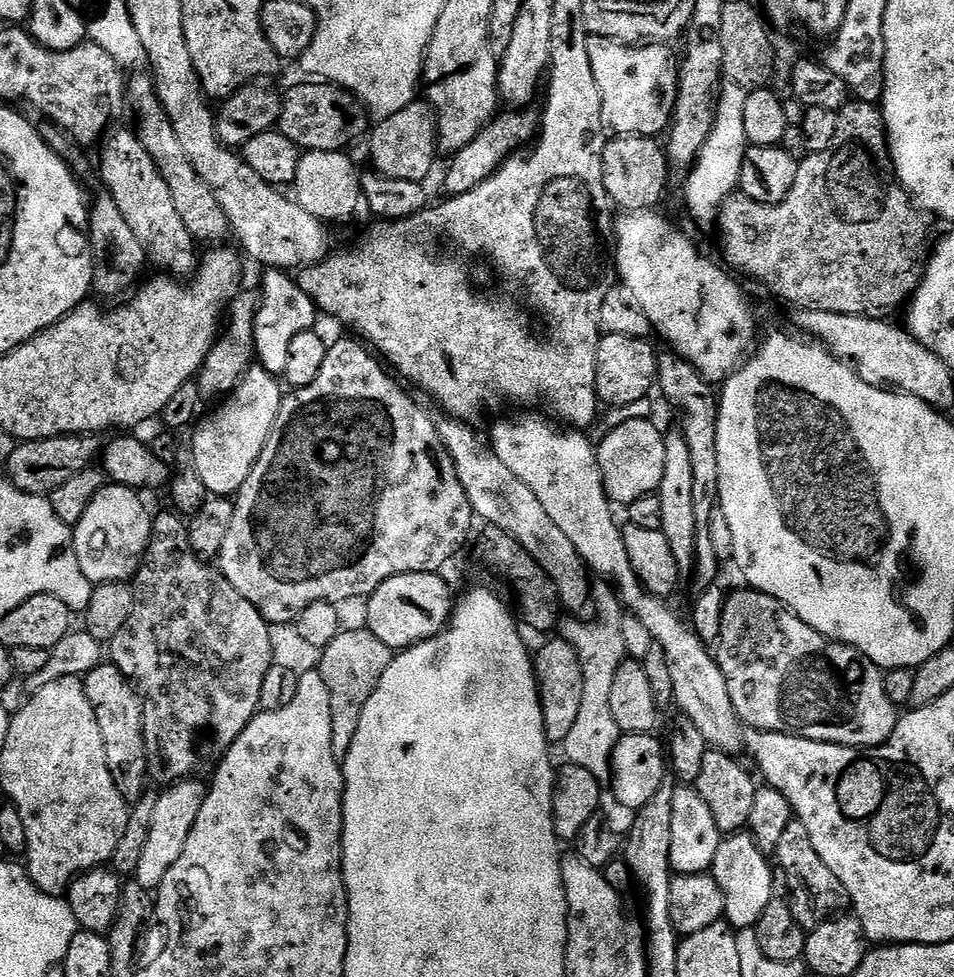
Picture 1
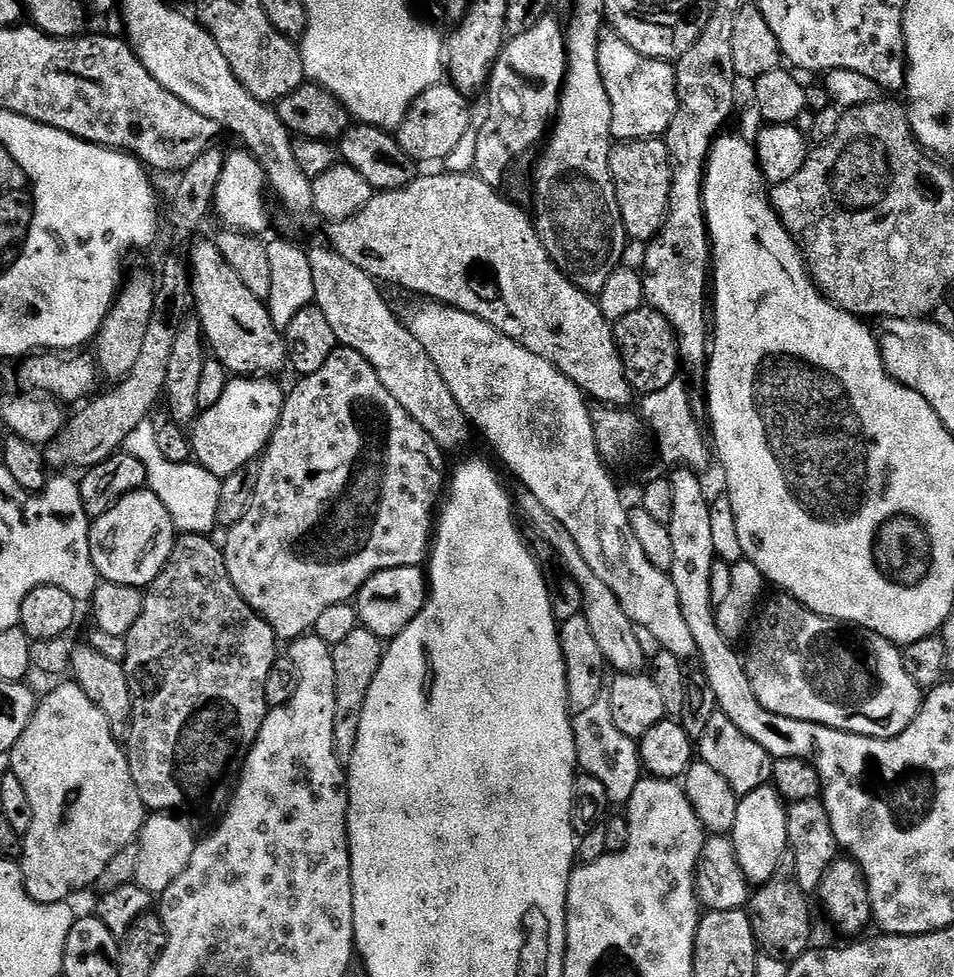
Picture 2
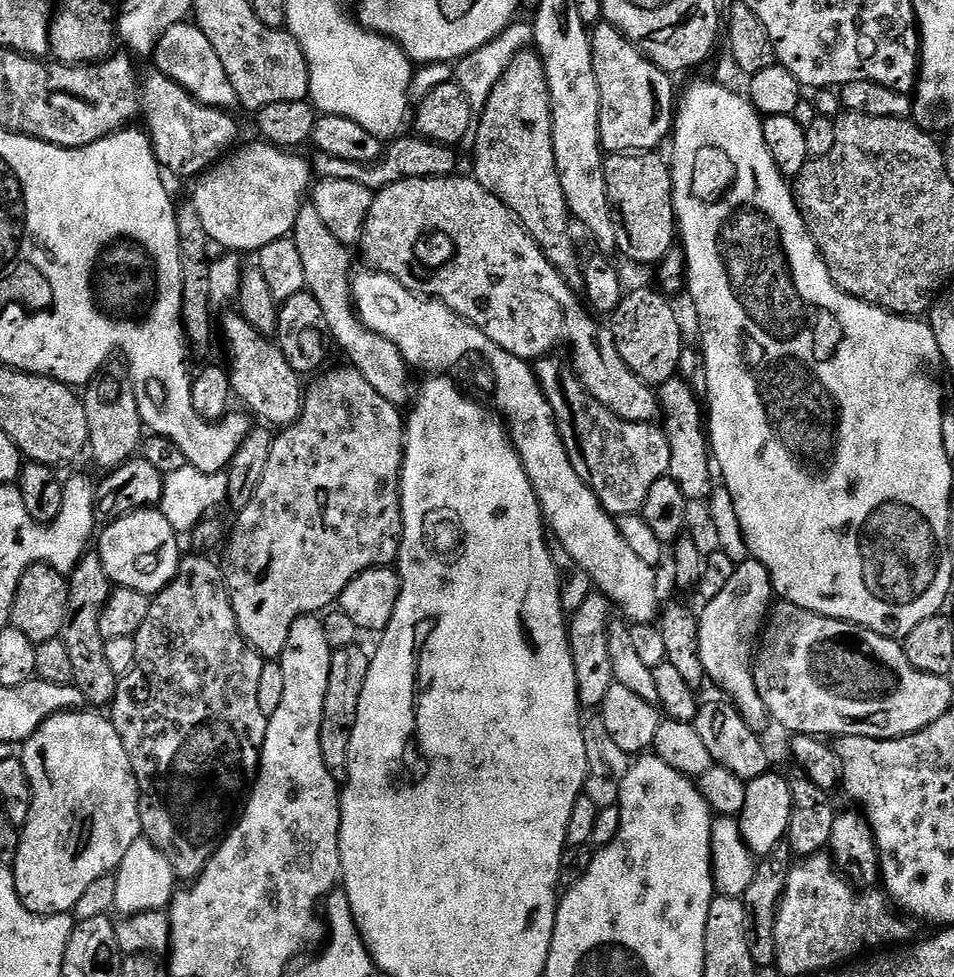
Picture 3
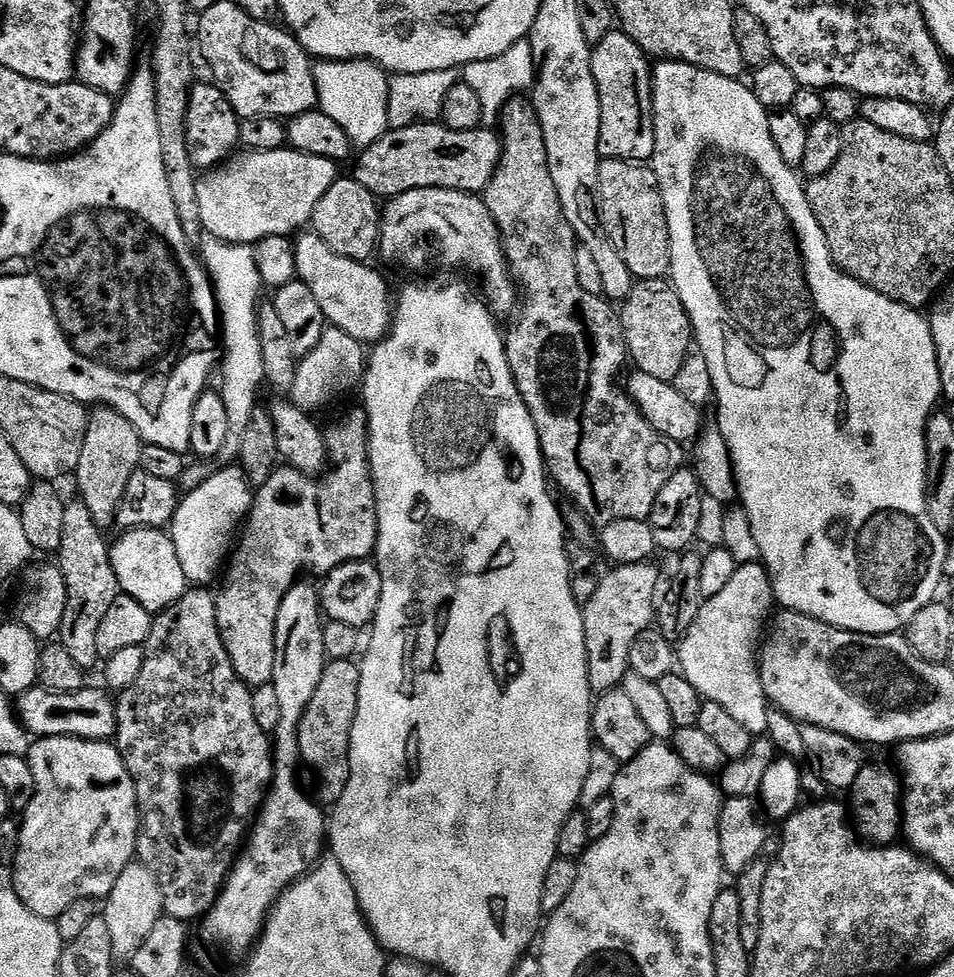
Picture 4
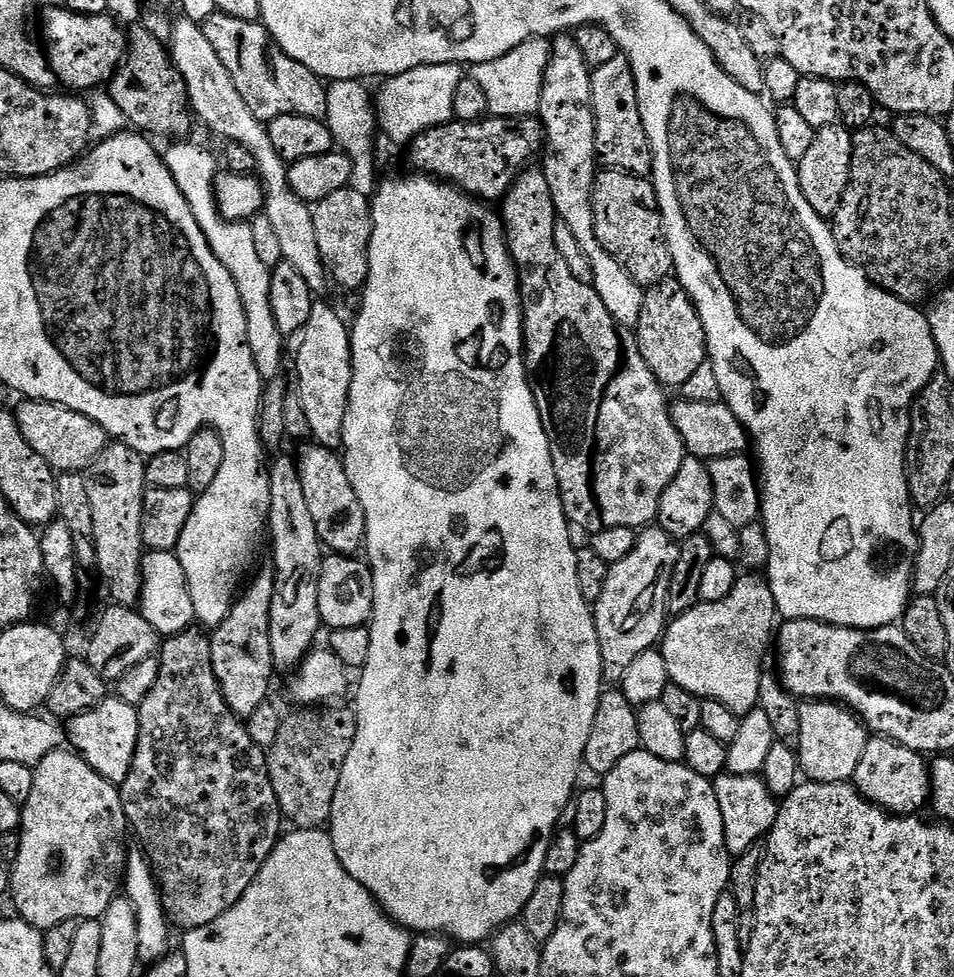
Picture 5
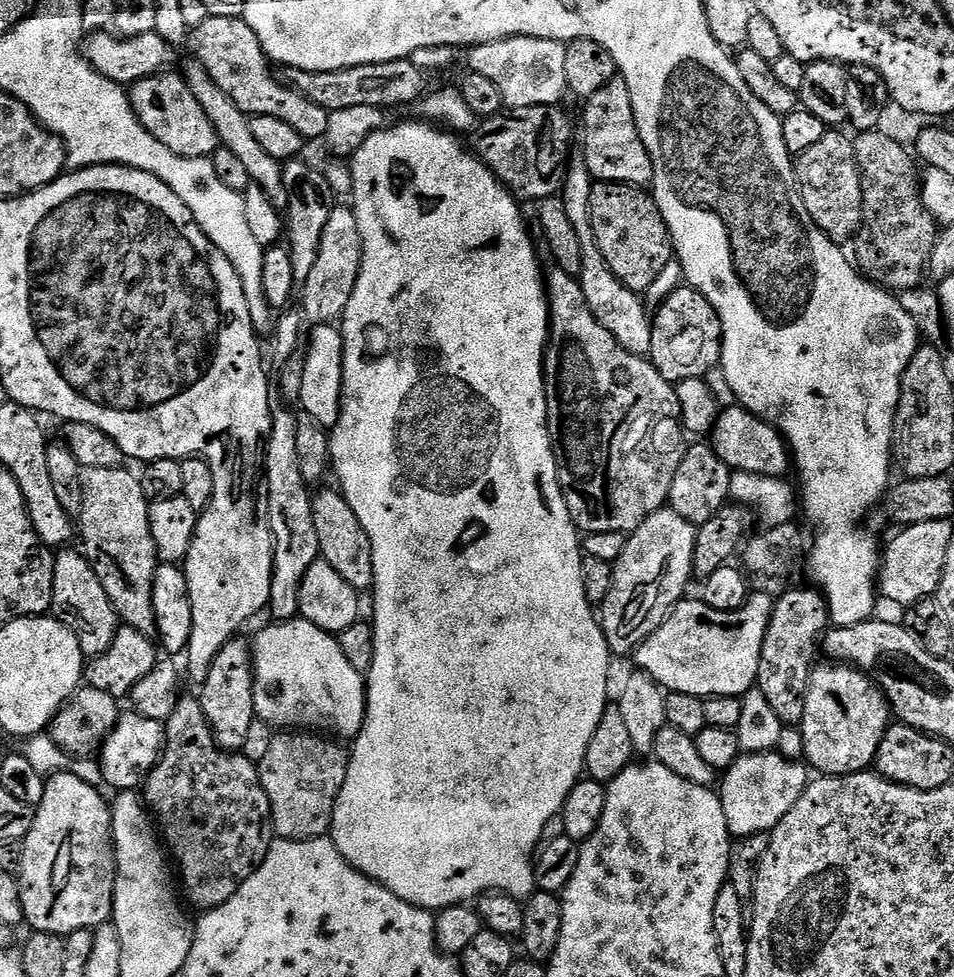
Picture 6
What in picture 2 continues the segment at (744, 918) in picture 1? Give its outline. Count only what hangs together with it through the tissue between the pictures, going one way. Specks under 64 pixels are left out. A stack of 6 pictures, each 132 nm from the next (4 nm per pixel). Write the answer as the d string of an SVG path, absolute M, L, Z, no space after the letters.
M765 786L750 794L739 797L738 818L734 818L734 826L730 839L734 846L734 854L738 854L738 866L742 866L742 874L748 879L749 885L759 886L771 878L778 866L786 859L788 852L788 810L786 801L775 787Z

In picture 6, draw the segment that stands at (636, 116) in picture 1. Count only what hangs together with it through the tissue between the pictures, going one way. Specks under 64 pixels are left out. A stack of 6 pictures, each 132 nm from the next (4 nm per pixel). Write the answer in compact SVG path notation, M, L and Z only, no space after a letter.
M619 78L611 80L598 94L587 97L584 108L584 128L582 124L582 140L584 136L584 152L582 159L586 162L593 181L606 184L631 184L633 186L648 186L656 179L656 171L652 165L652 156L648 147L638 134L638 122L634 118L634 102L630 94L630 86Z

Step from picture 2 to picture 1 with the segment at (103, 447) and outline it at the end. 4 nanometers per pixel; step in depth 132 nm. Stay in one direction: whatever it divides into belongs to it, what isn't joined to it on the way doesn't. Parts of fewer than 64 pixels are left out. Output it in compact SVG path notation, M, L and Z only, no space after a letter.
M67 432L64 436L47 436L41 440L26 440L17 443L12 455L7 459L7 475L17 488L26 492L39 493L41 490L61 488L66 481L74 478L82 470L93 467L92 460L101 455L102 440L96 434Z

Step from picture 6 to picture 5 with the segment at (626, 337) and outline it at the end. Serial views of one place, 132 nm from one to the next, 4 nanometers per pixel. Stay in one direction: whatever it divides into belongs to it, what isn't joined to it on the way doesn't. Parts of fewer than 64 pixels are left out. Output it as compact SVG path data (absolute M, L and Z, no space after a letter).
M561 34L551 41L551 45L552 57L548 60L548 70L542 90L542 102L538 113L538 119L544 125L546 153L548 152L548 157L545 158L544 165L542 165L542 171L550 182L550 190L554 194L557 217L566 226L570 226L574 238L578 238L578 246L582 246L582 250L588 255L588 263L592 266L590 283L596 289L598 298L602 298L606 310L610 310L610 314L614 314L618 323L626 325L627 328L635 329L642 318L645 289L604 249L602 242L598 242L596 219L592 209L592 191L596 185L598 171L596 123L594 122L594 110L592 109L592 69L589 68L586 58L582 58L582 50L578 50L575 35Z

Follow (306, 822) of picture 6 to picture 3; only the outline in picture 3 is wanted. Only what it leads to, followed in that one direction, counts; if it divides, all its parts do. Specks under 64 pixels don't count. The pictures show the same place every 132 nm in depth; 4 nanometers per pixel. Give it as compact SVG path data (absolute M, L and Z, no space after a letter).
M360 646L338 648L333 651L330 662L330 683L326 685L326 702L322 710L322 758L332 775L347 777L350 758L350 738L354 722L358 718L358 702L362 702L362 686L366 686L366 674L370 663L369 653Z

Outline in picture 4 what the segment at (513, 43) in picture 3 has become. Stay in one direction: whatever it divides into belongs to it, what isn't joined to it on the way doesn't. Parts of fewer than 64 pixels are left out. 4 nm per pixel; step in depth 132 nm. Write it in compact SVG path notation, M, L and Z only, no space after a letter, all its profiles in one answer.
M527 39L519 40L506 54L498 54L489 60L479 60L463 65L462 73L457 68L448 71L426 71L416 75L402 75L397 73L389 79L388 86L388 123L392 128L435 121L444 111L446 96L453 86L463 80L482 98L484 124L495 125L504 107L510 101L527 93L536 82L536 59L531 43Z

